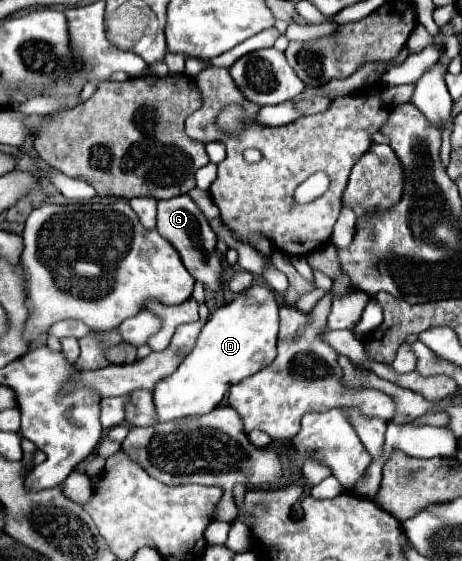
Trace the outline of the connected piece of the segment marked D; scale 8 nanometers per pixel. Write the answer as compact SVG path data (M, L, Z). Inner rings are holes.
M252 285L234 301L218 307L202 327L194 351L178 369L154 387L156 421L174 421L190 415L206 415L220 405L226 391L242 379L254 375L276 357L278 305L274 291L264 285Z

